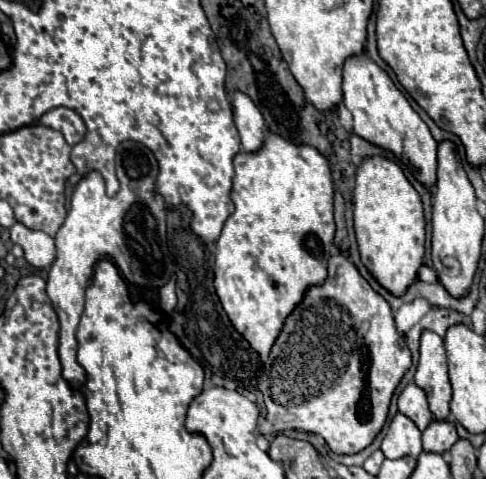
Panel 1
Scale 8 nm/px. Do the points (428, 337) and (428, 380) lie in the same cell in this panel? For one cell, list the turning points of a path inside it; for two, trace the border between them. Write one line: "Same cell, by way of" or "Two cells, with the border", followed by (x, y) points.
Same cell, by way of (424, 360)

